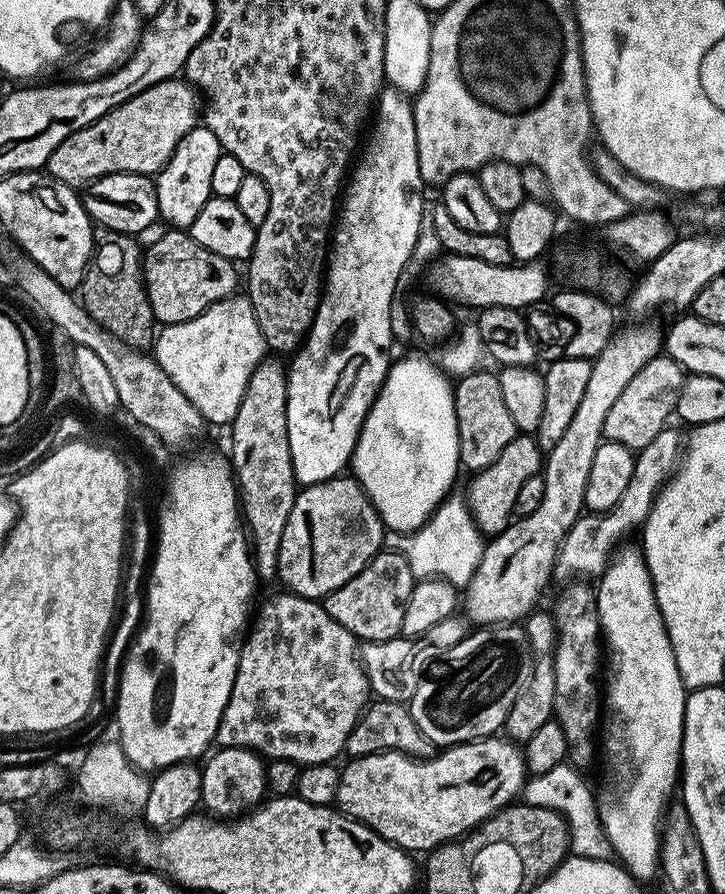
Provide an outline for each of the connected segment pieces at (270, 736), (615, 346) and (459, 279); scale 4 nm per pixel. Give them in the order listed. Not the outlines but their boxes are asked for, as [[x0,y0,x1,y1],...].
[[215,595,370,766],[462,328,662,626],[430,254,549,310]]

